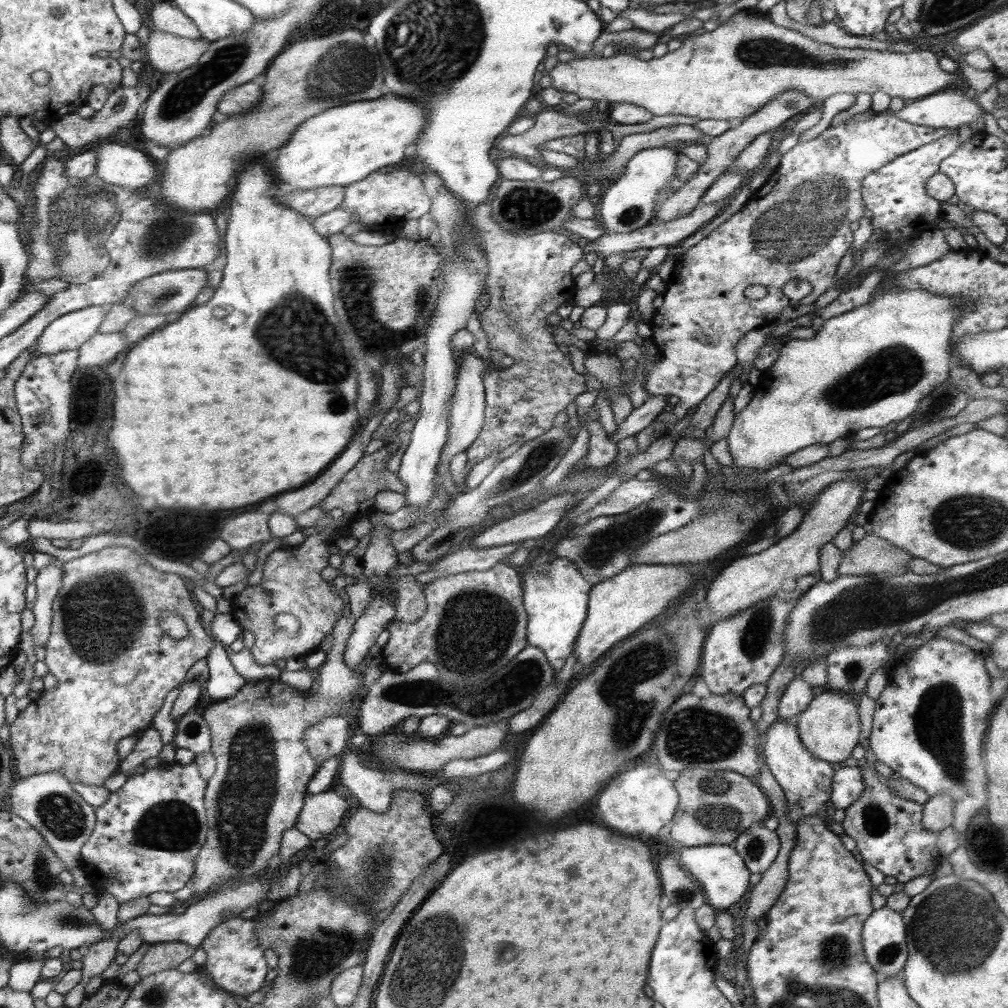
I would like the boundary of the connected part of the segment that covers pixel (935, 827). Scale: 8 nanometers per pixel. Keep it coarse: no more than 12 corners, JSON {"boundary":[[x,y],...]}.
{"boundary":[[947,792],[922,806],[924,828],[940,832],[953,823],[954,800]]}

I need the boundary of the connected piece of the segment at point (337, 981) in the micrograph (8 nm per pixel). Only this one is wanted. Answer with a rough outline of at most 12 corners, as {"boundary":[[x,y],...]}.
{"boundary":[[363,965],[342,971],[329,997],[351,1006],[362,988]]}

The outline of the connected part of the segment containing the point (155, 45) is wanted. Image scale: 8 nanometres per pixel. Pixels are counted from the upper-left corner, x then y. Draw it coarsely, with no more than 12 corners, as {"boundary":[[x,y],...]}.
{"boundary":[[152,30],[144,48],[161,73],[200,60],[210,41]]}

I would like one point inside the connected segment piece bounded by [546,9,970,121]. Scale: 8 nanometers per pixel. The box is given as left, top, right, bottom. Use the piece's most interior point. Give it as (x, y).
(729, 72)

